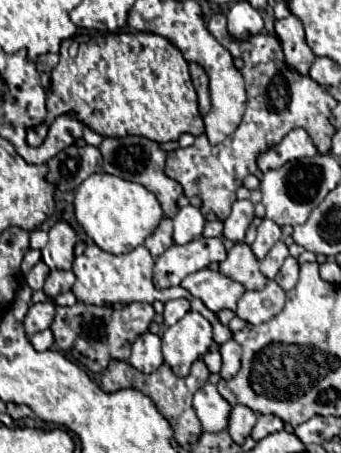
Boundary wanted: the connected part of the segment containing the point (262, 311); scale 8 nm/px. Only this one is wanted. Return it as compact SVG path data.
M268 281L262 291L246 291L242 295L242 303L238 301L238 317L244 321L258 325L270 321L274 315L282 311L286 303L286 293L280 289L276 281Z

